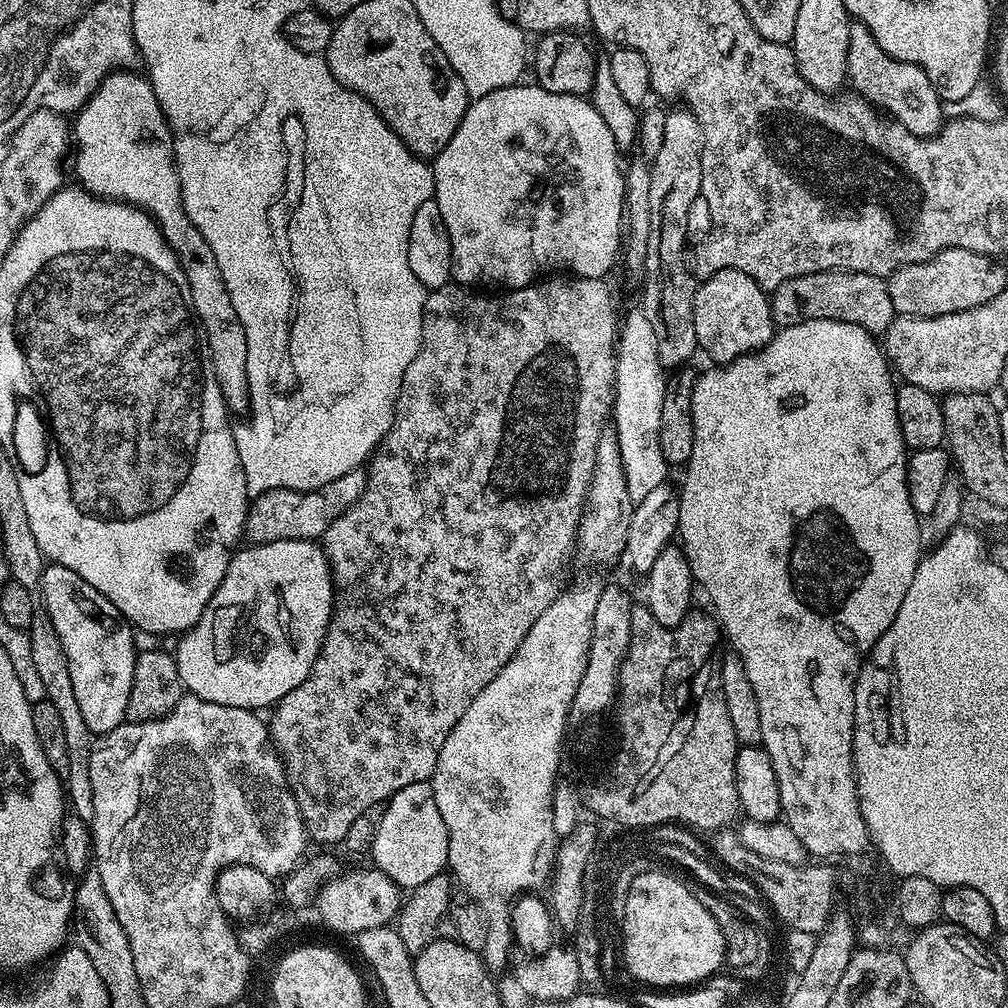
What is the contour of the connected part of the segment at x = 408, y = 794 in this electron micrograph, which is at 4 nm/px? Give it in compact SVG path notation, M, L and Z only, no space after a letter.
M429 781L404 786L387 801L370 856L374 858L375 867L404 890L417 888L422 882L445 871L449 856L449 832L434 801Z

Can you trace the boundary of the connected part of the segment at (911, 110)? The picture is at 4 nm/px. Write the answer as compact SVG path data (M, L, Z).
M853 22L850 26L850 46L846 46L846 66L848 67L847 83L850 88L852 84L851 91L867 100L873 108L887 114L895 123L910 130L910 134L935 136L940 131L946 120L946 108L940 95L936 92L936 87L930 82L926 70L922 70L916 64L902 62L898 58L886 54L886 50L882 50L882 46L878 46L878 42L874 42L874 34L870 34L870 30L865 24Z

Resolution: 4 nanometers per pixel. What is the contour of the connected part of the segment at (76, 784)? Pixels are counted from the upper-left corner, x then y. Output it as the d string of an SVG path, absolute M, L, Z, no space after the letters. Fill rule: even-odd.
M36 606L33 618L26 629L30 638L30 651L34 658L34 667L38 669L38 678L42 678L44 699L49 700L62 717L64 736L66 737L66 800L74 807L75 815L85 821L91 821L94 814L94 794L90 790L90 754L94 743L94 733L86 726L86 718L82 718L82 709L78 706L78 698L74 695L74 682L70 682L70 666L66 662L66 650L62 650L62 642L54 630L54 622L43 606Z

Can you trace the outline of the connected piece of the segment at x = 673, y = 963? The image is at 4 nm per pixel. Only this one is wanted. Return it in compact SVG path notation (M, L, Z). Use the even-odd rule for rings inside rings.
M668 870L638 874L634 878L626 898L622 933L623 963L636 980L645 980L648 986L696 986L717 975L726 960L724 935L718 922L694 898L692 888L675 880Z

